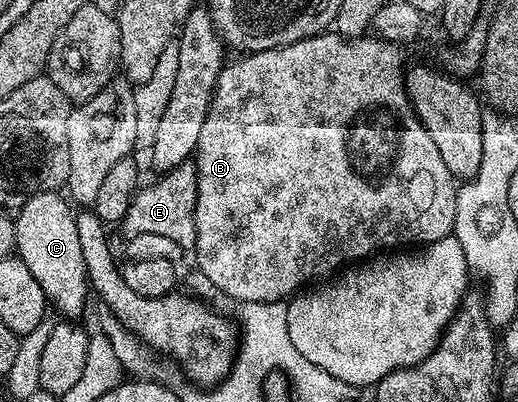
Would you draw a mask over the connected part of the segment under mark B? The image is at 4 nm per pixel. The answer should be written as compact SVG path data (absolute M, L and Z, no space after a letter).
M326 31L279 49L239 55L232 65L231 62L224 64L215 90L211 92L211 106L205 115L205 123L201 123L201 135L193 154L197 171L197 235L193 254L195 253L195 261L199 264L196 265L198 272L203 273L205 279L209 279L209 283L213 283L220 294L232 297L235 303L283 301L300 292L308 283L326 278L380 251L431 245L437 239L454 234L457 178L449 171L449 167L445 167L441 151L437 151L429 131L425 131L425 127L419 122L419 116L411 107L405 84L405 64L403 65L399 49L398 44L374 35L348 40L334 31Z

